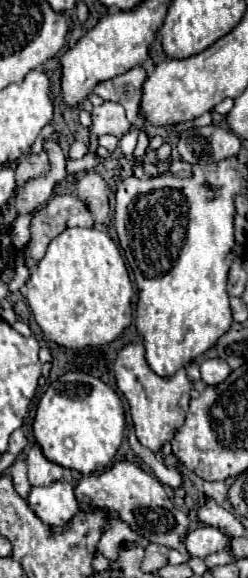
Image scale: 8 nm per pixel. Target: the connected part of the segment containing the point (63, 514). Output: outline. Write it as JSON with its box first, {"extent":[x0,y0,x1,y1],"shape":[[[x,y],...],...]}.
{"extent":[28,482,82,520],"shape":[[[68,482],[32,488],[28,504],[40,520],[70,520],[82,510],[74,496],[74,486]]]}

